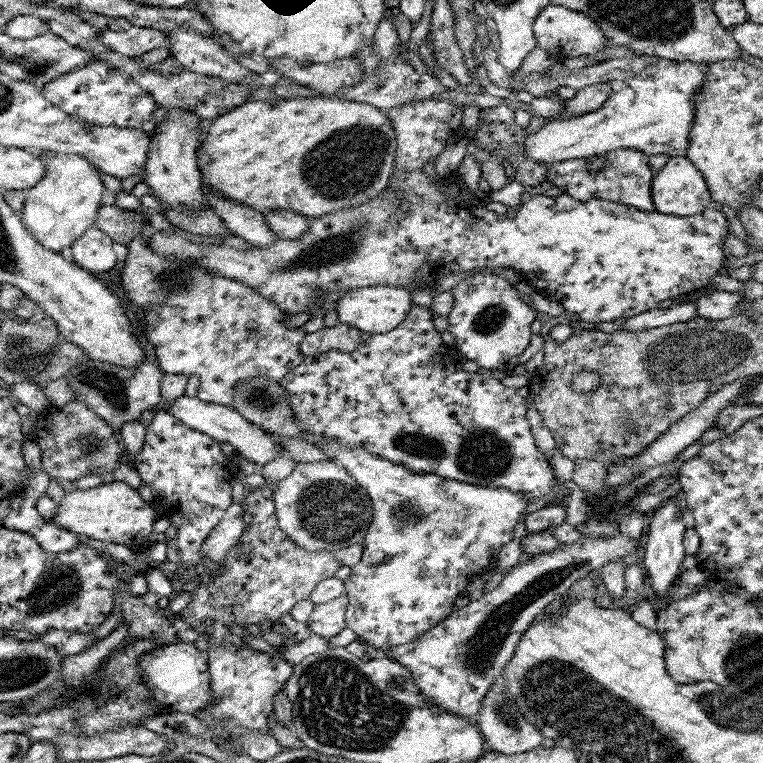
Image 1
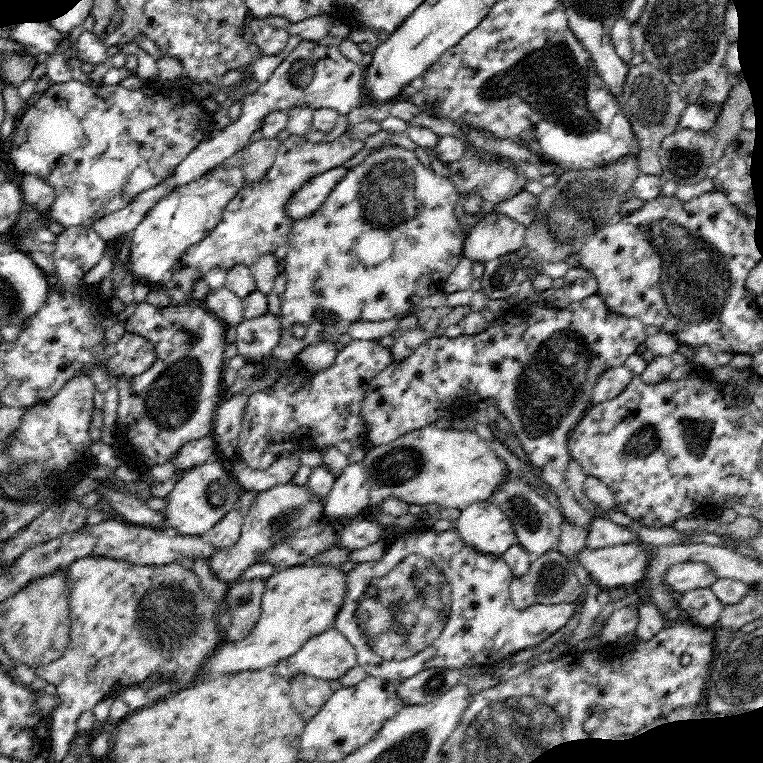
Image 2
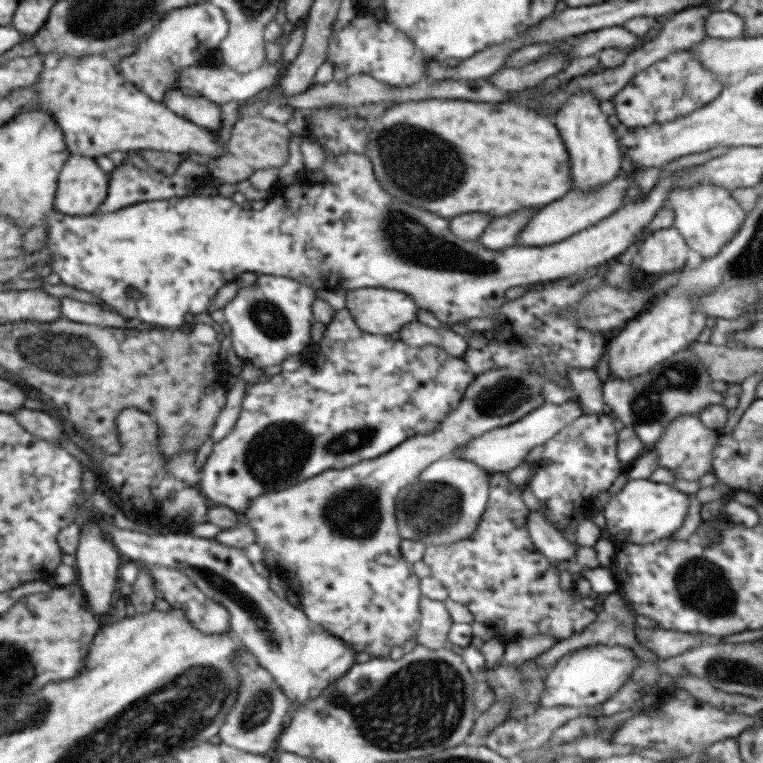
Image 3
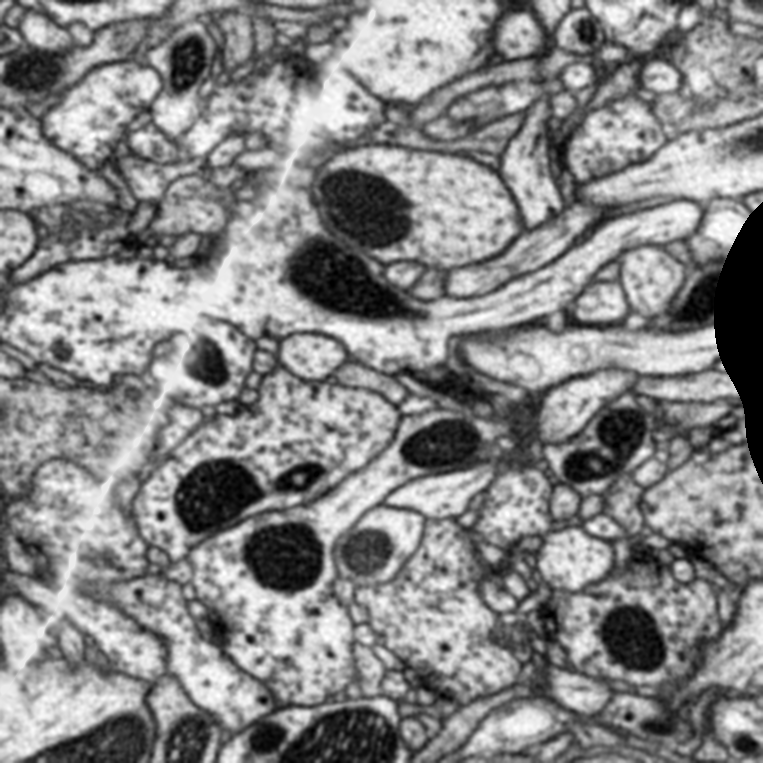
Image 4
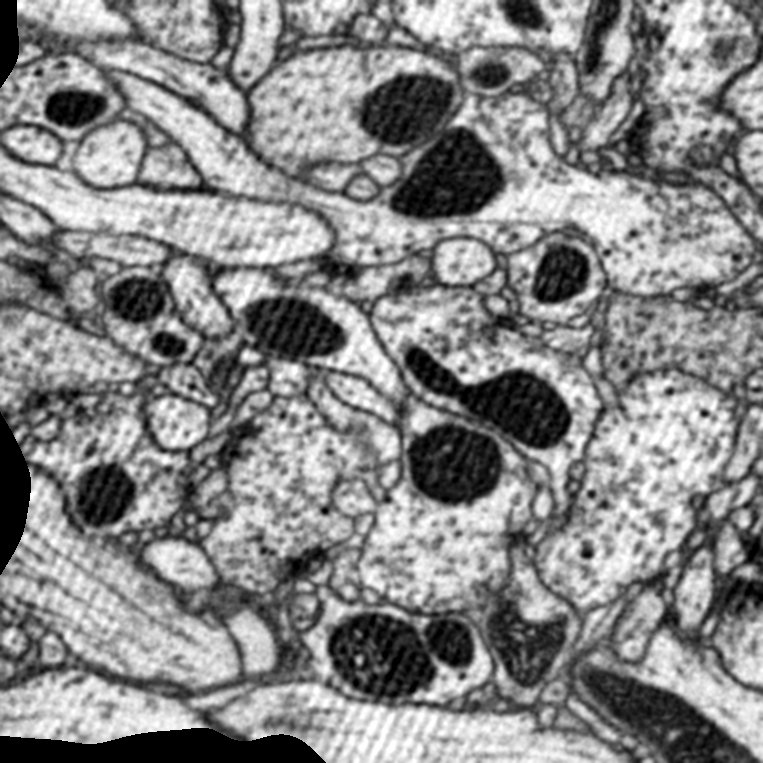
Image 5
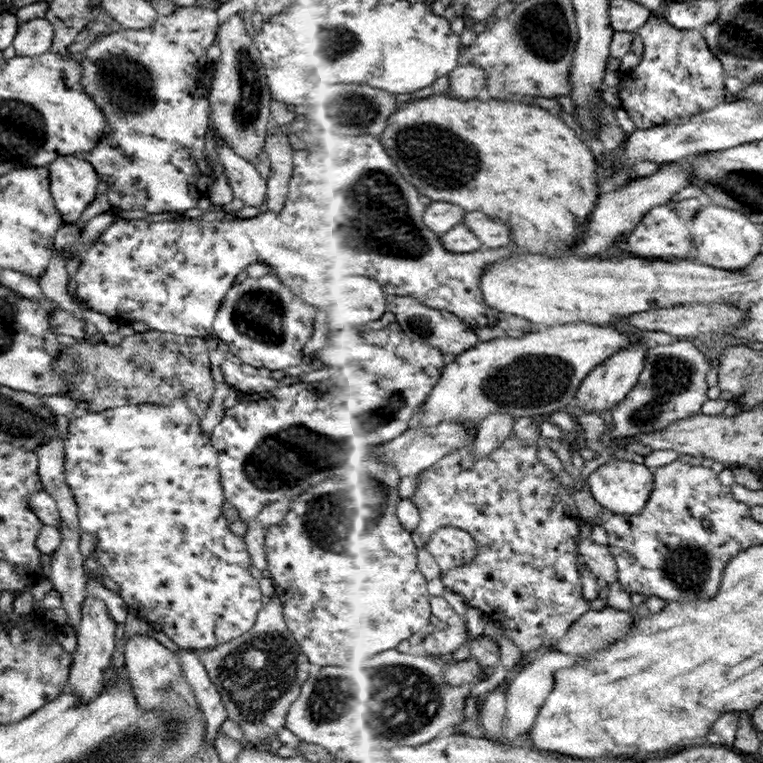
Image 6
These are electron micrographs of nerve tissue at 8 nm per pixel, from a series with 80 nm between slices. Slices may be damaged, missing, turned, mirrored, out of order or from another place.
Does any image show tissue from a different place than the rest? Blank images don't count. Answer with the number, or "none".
2

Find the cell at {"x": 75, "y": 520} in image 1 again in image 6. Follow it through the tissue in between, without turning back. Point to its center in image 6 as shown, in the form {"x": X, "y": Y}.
{"x": 623, "y": 487}

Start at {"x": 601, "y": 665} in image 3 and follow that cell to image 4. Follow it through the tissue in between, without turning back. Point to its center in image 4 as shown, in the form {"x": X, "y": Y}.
{"x": 512, "y": 729}

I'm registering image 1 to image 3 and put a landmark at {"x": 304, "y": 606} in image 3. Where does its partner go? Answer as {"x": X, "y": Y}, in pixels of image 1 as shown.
{"x": 458, "y": 606}

